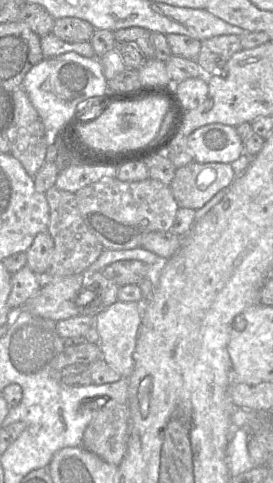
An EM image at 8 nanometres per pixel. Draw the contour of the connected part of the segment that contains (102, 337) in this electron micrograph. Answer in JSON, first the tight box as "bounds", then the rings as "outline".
{"bounds":[95,301,143,378],"outline":[[[116,301],[95,316],[96,328],[99,333],[99,347],[103,359],[121,377],[128,378],[134,369],[133,352],[141,324],[143,302]]]}

